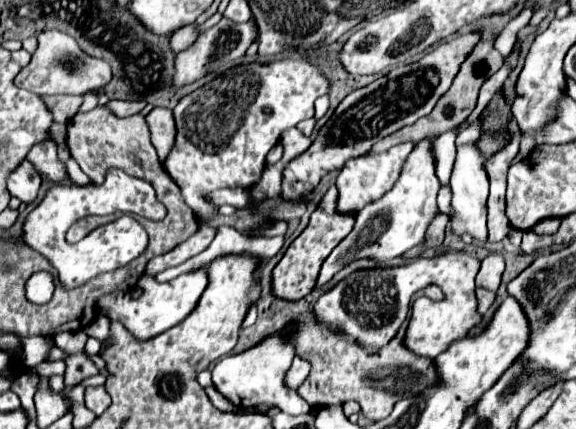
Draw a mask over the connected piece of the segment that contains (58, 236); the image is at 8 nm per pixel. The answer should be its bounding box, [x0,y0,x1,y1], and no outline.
[23,170,167,288]

